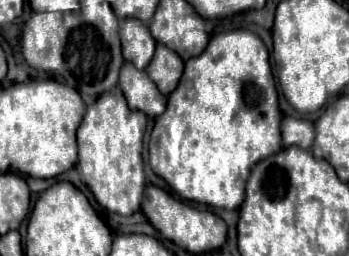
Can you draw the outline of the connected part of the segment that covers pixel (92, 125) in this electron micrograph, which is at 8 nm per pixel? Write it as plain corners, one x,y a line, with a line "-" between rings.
104,91
84,113
76,131
78,137
78,171
82,181
90,187
96,201
112,213
132,215
140,209
144,191
142,140
146,129
146,115
132,111
122,91

